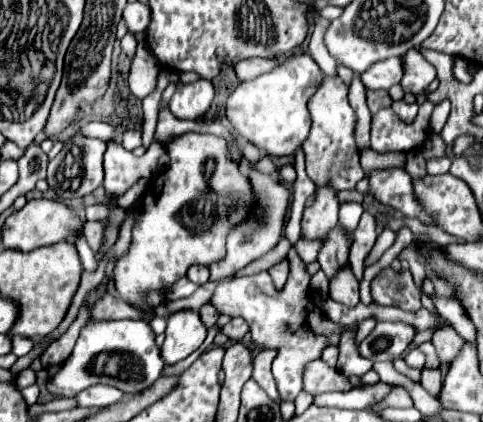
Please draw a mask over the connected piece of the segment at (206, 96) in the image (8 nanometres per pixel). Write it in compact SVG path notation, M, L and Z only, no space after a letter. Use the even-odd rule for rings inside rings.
M199 78L191 84L177 84L169 108L177 118L199 120L203 112L207 112L207 108L211 106L211 100L213 100L211 80Z

